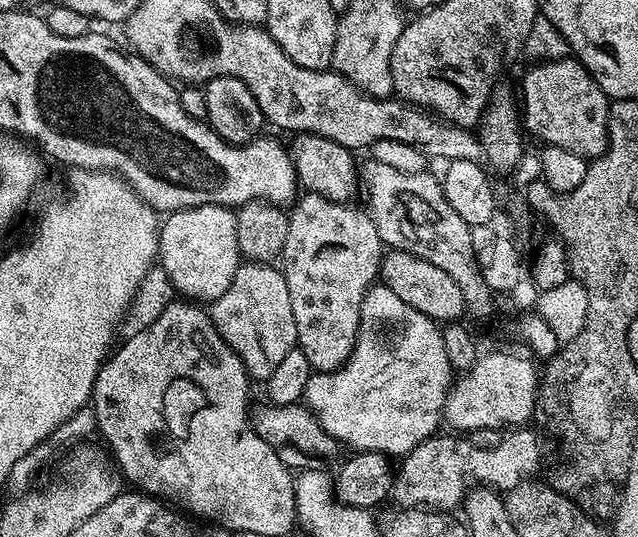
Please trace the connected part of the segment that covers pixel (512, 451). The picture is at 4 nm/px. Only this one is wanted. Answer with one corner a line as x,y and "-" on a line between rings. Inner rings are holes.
528,429
509,430
492,449
480,449
472,445
467,437
451,439
441,434
427,439
399,460
400,468
394,471
391,498
396,498
404,509
435,509
448,513
453,510
451,507
461,506
469,485
483,485
507,493
520,483
531,480
544,463
541,432
524,430

